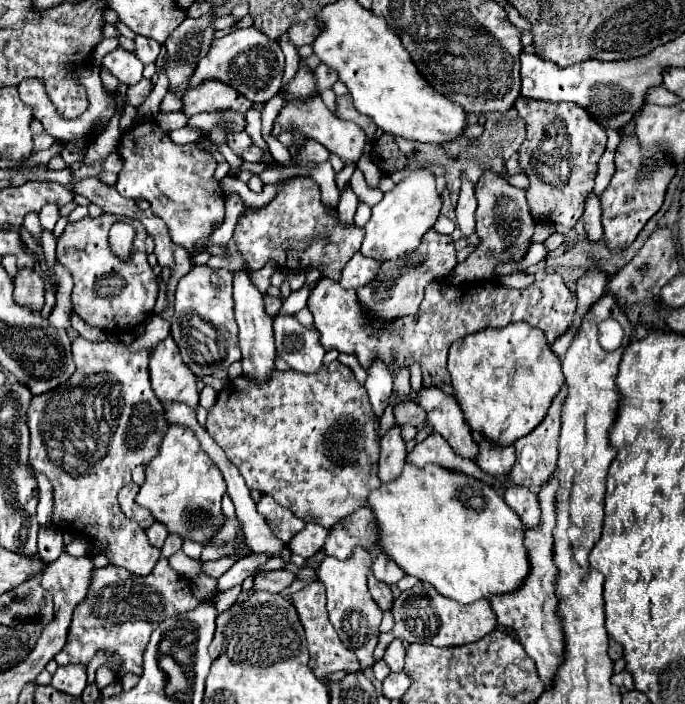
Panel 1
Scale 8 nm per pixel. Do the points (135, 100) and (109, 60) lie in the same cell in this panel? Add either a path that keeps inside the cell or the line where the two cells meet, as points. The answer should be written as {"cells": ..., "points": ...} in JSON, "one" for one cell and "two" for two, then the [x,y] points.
{"cells":"two","points":[[124,88],[137,84],[143,77]]}

